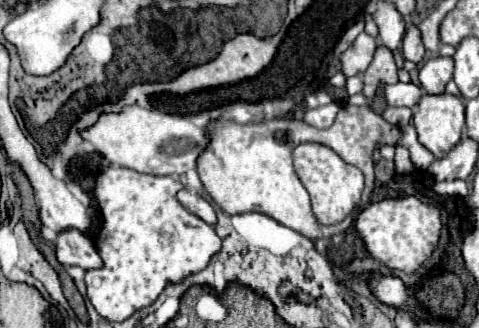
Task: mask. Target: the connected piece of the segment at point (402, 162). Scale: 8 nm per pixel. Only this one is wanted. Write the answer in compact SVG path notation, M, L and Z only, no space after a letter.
M398 147L396 149L396 159L394 159L394 163L396 163L396 173L410 173L414 167L412 167L412 163L408 161L408 157L406 157L406 149L402 149L402 147Z

